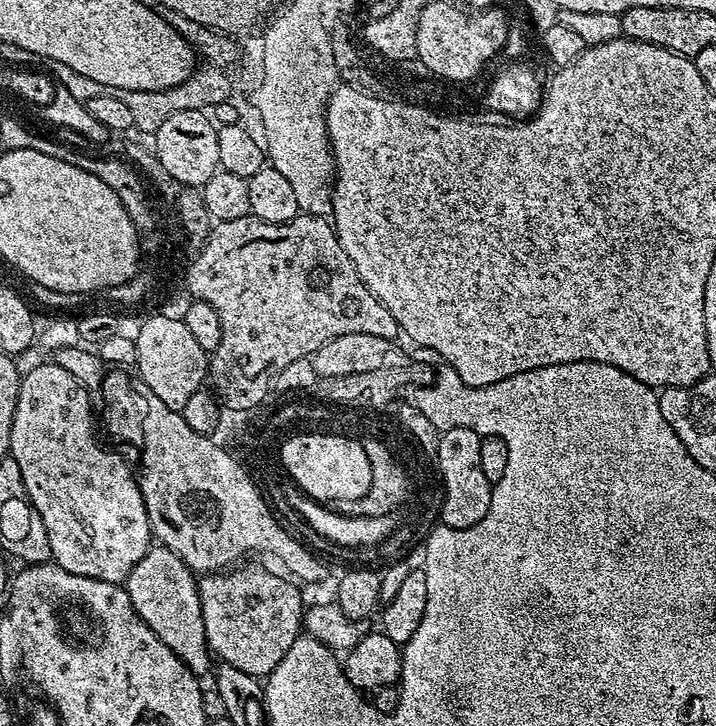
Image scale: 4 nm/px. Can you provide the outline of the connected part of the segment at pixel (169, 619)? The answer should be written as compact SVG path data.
M163 546L149 547L146 555L130 570L126 581L131 611L155 634L159 643L165 644L180 661L197 674L208 668L210 649L204 633L204 619L200 605L197 577L183 558Z

